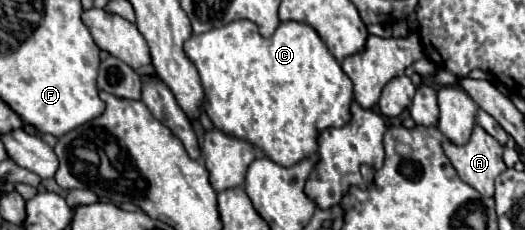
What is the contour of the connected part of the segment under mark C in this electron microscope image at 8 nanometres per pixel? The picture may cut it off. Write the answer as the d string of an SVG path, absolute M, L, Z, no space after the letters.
M237 20L197 36L193 34L185 42L185 54L199 72L207 98L205 112L213 126L229 136L251 142L279 166L293 166L317 154L319 134L327 128L341 128L351 120L349 104L353 100L353 84L319 34L305 22L281 22L271 38L263 38L253 22Z

